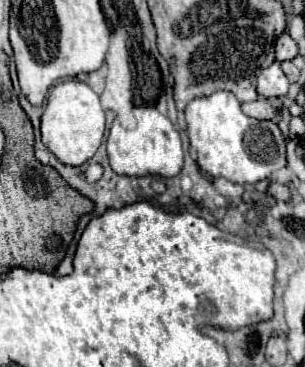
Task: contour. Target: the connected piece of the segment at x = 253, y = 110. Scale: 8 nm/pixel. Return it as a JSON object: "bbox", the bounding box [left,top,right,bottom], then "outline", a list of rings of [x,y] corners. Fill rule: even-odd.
{"bbox":[242,98,276,120],"outline":[[[258,98],[254,102],[242,104],[242,112],[256,118],[256,120],[272,120],[272,116],[276,114],[274,106],[266,98]]]}

